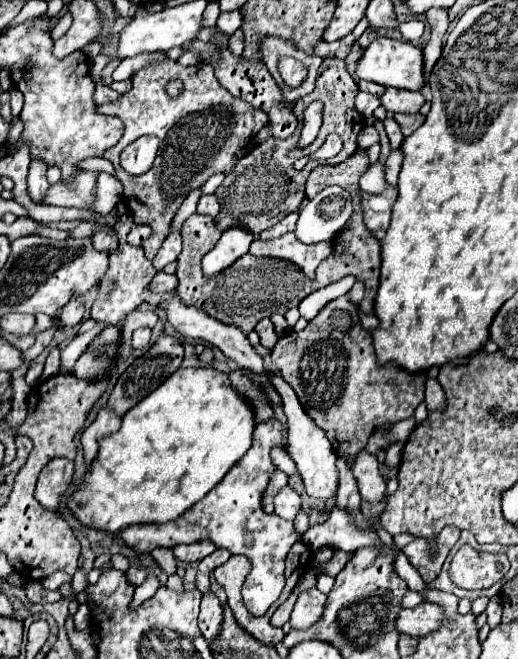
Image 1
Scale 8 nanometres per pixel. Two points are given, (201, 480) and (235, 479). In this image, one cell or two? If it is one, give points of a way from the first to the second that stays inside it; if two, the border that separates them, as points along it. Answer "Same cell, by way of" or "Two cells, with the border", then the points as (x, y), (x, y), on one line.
Two cells, with the border (193, 507), (195, 503), (204, 499), (205, 495), (213, 487), (217, 486), (217, 483), (221, 482), (221, 479), (225, 477), (245, 454)

